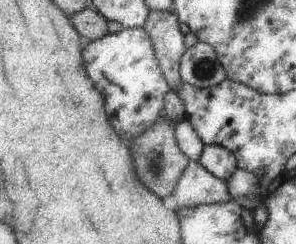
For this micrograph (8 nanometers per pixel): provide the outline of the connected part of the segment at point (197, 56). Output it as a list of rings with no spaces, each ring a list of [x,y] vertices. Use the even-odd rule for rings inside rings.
[[[200,40],[186,50],[180,66],[183,82],[198,88],[217,86],[229,77],[214,46]]]

